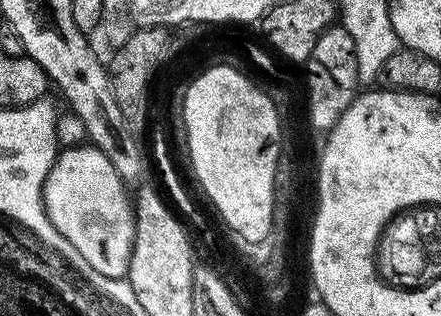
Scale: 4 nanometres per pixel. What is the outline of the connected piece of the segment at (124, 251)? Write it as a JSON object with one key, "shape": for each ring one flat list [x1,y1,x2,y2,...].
{"shape":[[93,144,67,146,59,153,54,166,48,172,46,183,42,189,42,203,46,209,48,220,73,244,76,252,88,261,100,276,109,278,126,278,130,272,130,245,134,243,134,212,131,199,126,199,126,186,121,174,112,164,112,160]]}

